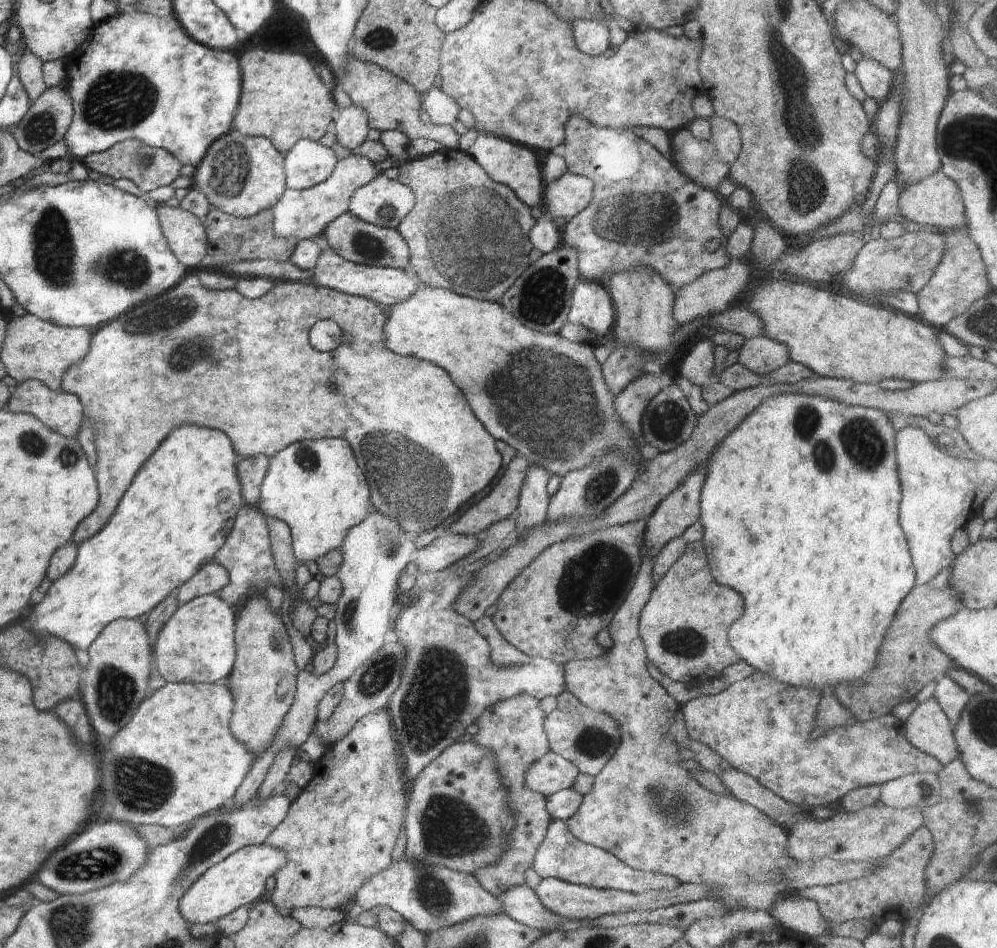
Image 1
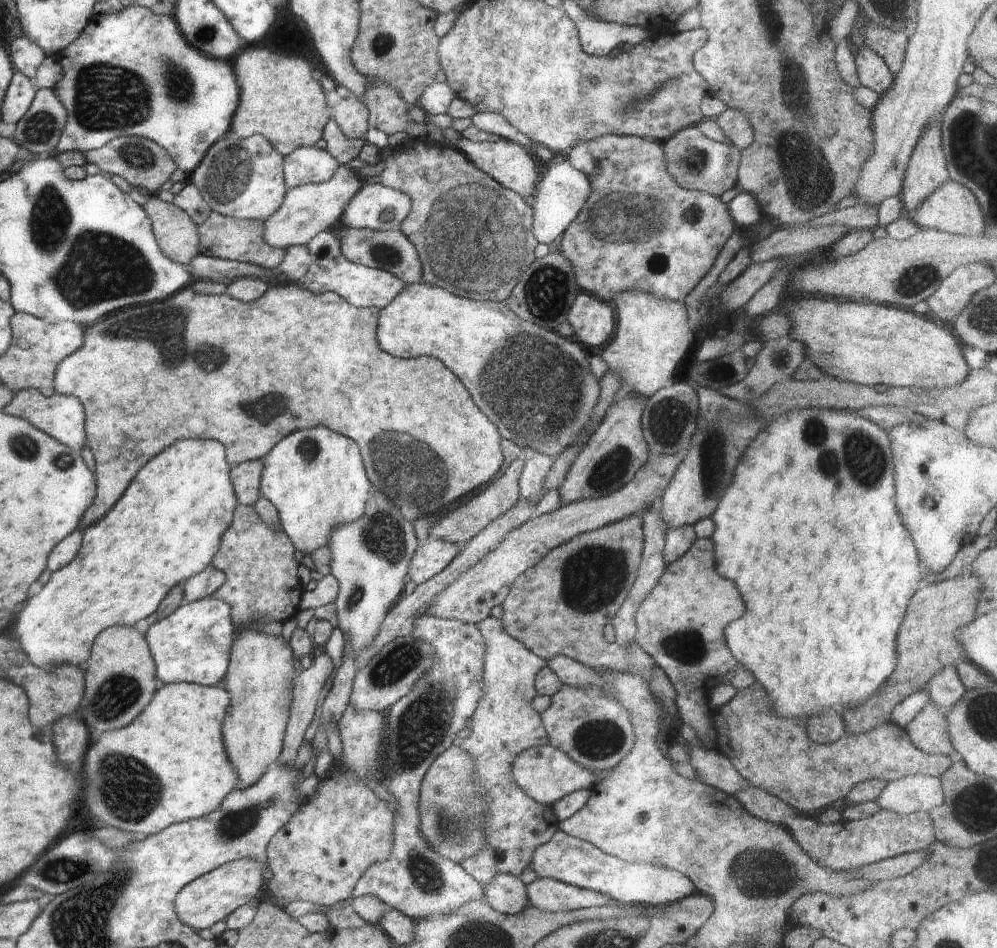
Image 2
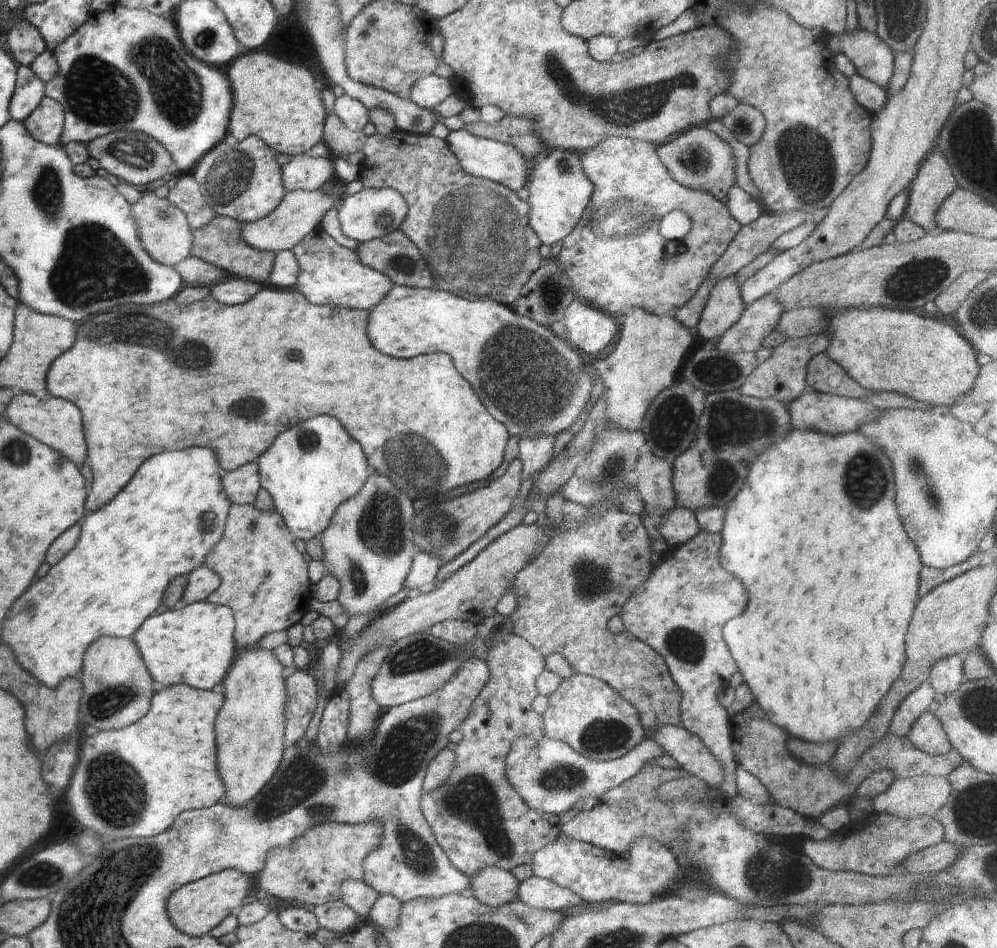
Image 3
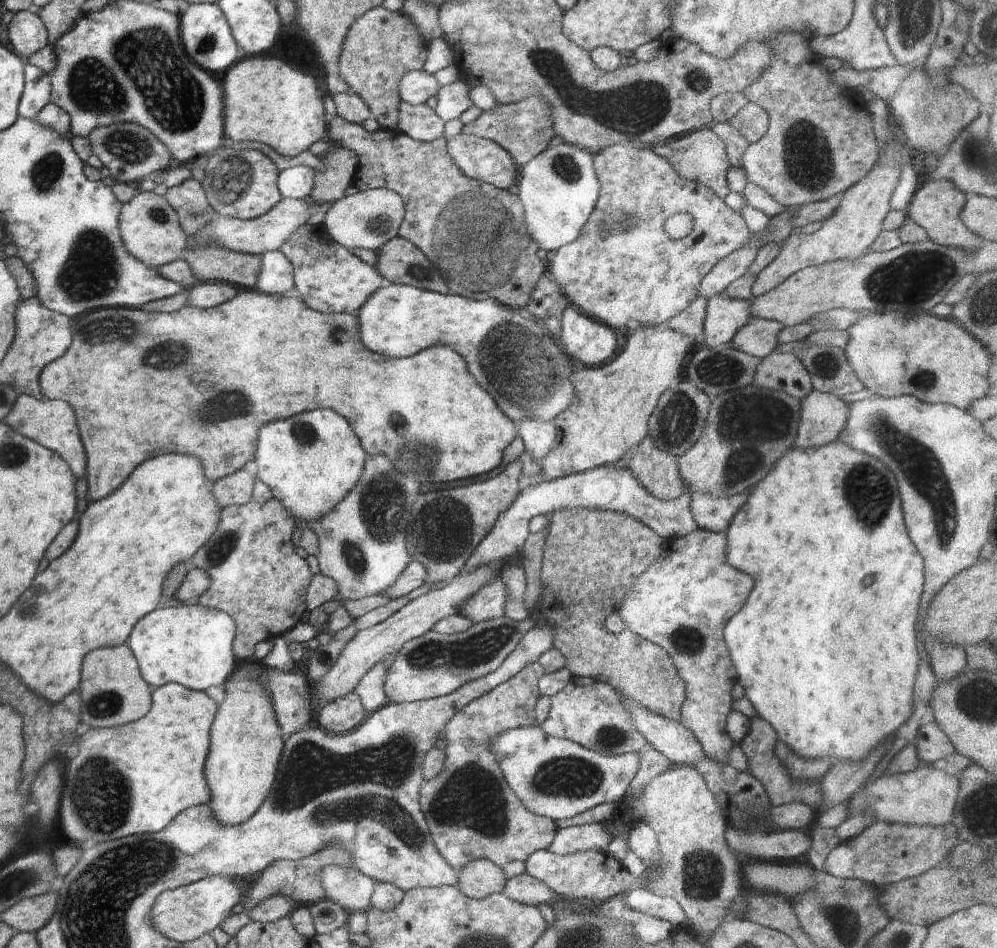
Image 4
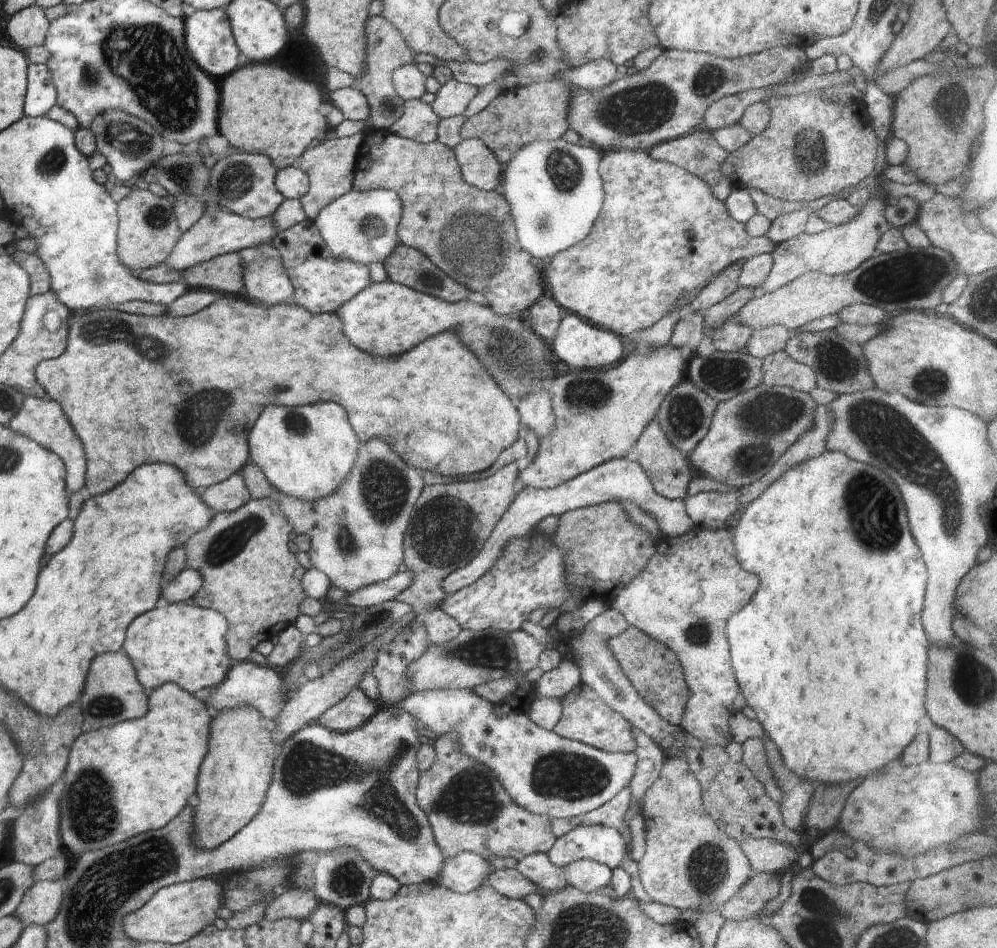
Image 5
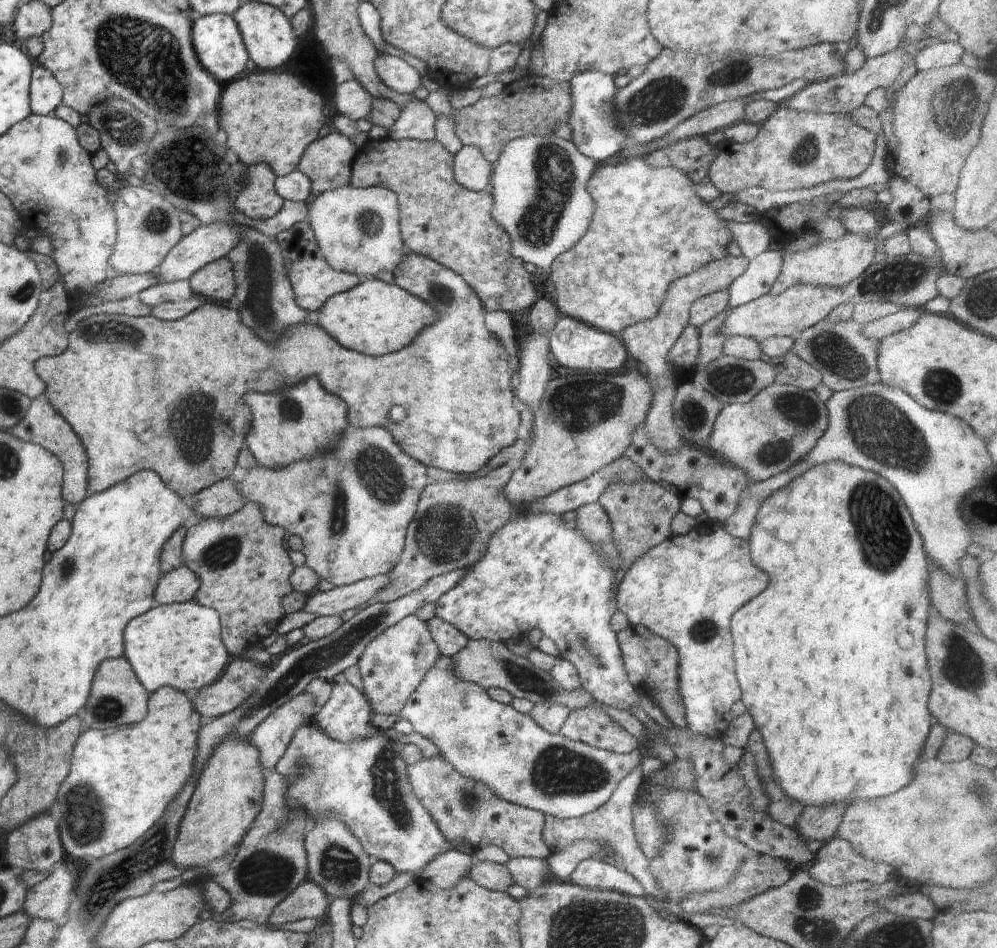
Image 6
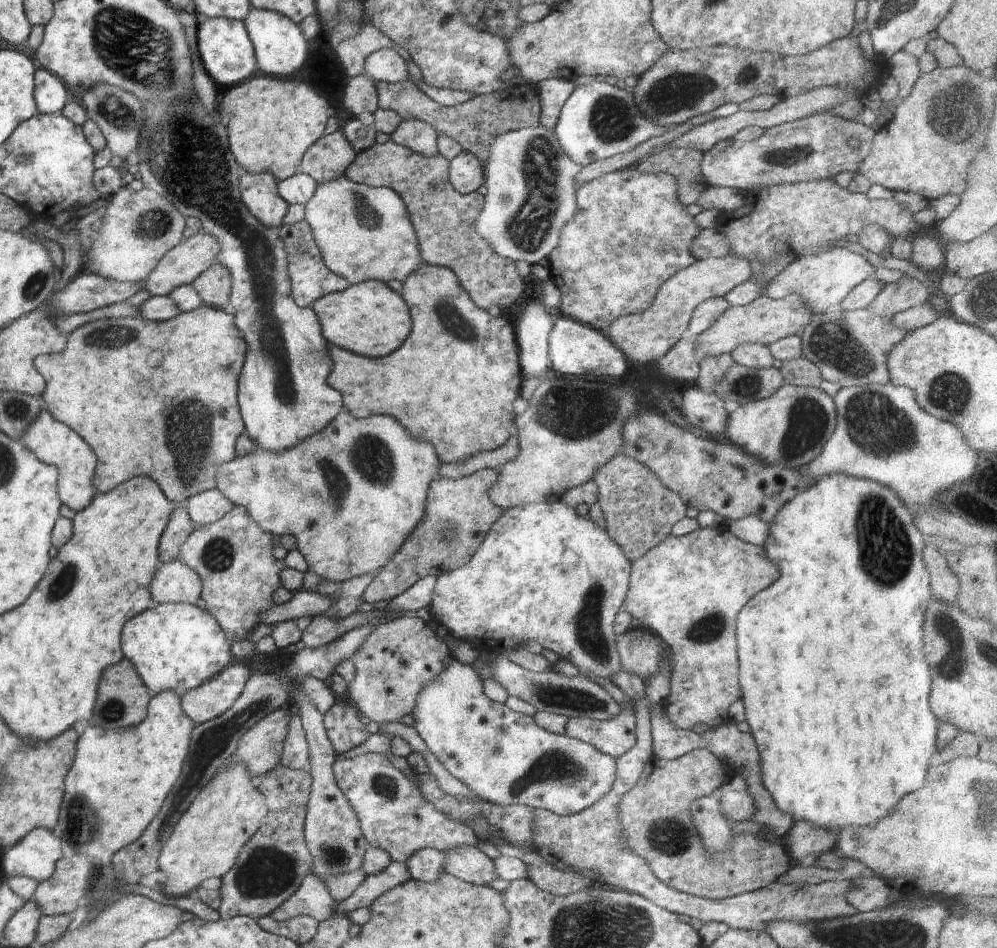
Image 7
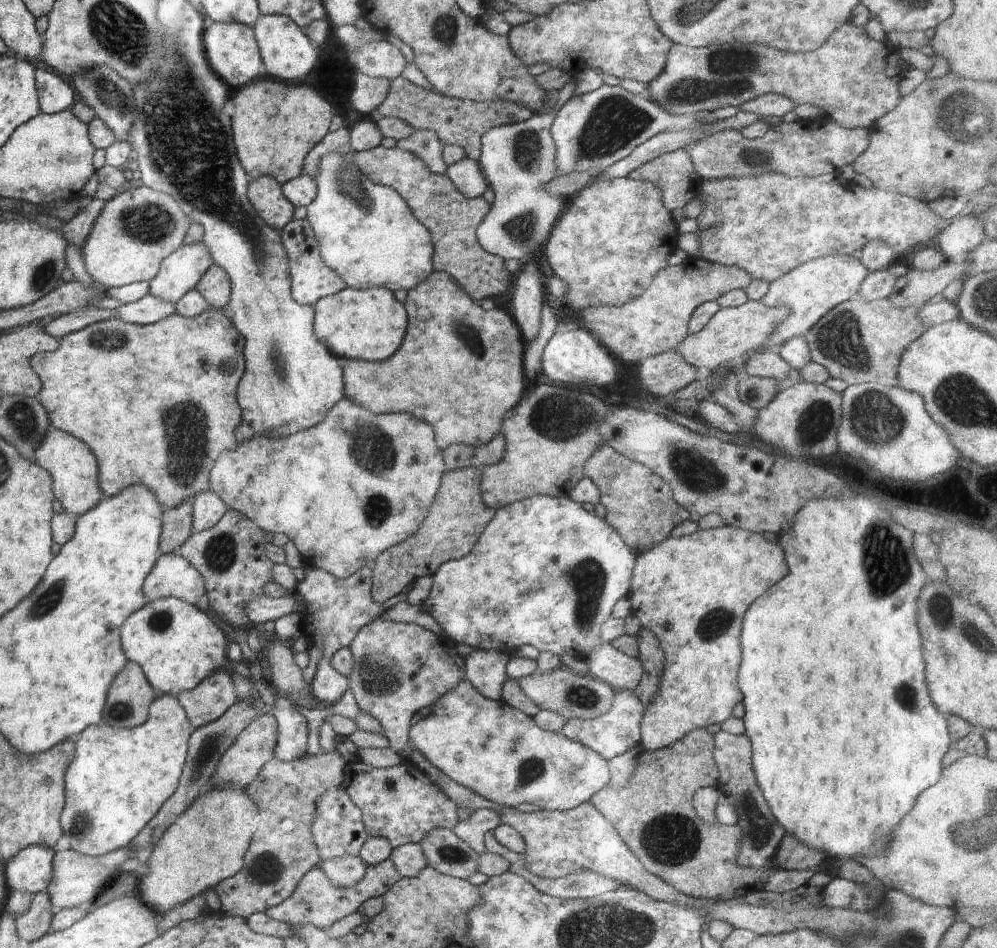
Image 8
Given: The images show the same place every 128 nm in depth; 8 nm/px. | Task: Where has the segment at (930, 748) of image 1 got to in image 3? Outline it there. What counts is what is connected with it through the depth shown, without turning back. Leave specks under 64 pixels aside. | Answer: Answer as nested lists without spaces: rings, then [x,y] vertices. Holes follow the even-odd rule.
[[[929,711],[916,720],[907,738],[915,748],[928,755],[947,755],[952,750],[942,724]]]

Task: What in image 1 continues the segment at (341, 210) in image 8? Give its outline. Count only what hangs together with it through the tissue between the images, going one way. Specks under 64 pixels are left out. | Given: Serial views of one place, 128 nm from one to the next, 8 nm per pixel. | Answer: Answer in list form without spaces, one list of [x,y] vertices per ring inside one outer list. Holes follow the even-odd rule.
[[[384,172],[351,196],[349,211],[356,218],[379,227],[396,229],[414,208],[415,194],[409,186],[390,179]]]

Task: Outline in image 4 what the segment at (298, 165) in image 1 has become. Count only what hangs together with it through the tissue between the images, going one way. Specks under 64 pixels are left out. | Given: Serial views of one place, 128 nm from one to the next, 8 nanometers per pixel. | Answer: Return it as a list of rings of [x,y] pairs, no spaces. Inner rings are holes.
[[[308,166],[290,167],[278,175],[278,188],[283,197],[296,200],[310,196],[314,188],[314,171]]]

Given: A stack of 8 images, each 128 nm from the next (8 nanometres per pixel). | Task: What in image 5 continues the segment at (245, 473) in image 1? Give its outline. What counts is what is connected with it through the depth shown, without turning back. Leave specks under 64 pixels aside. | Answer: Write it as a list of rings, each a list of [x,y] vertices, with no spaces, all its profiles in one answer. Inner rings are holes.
[[[238,472],[227,480],[204,489],[200,498],[214,513],[230,513],[249,502],[251,495],[241,472]]]

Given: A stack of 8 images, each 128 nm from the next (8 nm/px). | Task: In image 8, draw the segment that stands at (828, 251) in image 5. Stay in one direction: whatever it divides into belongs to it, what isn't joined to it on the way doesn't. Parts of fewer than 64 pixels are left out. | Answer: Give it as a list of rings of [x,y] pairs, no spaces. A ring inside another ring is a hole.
[[[838,254],[838,256],[810,260],[800,264],[788,274],[770,281],[768,292],[761,300],[762,304],[770,307],[788,306],[792,314],[786,317],[786,320],[776,328],[776,332],[772,332],[772,336],[758,350],[768,347],[777,350],[786,340],[796,336],[804,336],[834,306],[856,299],[860,284],[869,274],[870,270],[853,255],[842,256]]]

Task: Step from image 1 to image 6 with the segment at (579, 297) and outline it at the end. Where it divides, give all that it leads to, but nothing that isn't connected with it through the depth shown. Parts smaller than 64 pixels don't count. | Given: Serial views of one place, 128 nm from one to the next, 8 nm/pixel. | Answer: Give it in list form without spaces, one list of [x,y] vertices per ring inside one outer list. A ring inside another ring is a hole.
[[[560,316],[549,338],[549,350],[559,365],[572,372],[618,372],[628,358],[620,338],[571,317]]]

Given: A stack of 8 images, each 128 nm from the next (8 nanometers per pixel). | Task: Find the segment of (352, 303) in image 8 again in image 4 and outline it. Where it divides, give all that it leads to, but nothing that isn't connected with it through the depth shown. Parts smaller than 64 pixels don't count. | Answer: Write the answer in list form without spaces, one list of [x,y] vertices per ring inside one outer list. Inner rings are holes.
[[[390,283],[384,288],[376,290],[368,302],[360,308],[358,322],[360,322],[360,338],[362,344],[372,350],[386,356],[412,356],[426,346],[449,346],[454,348],[456,354],[460,354],[470,374],[476,378],[476,382],[483,388],[510,416],[510,420],[518,426],[524,422],[524,418],[553,422],[556,416],[560,416],[574,398],[574,386],[570,382],[570,358],[562,350],[558,341],[546,330],[543,323],[538,322],[526,309],[508,308],[498,304],[492,297],[471,298],[458,296],[449,292],[440,294],[413,287]]]

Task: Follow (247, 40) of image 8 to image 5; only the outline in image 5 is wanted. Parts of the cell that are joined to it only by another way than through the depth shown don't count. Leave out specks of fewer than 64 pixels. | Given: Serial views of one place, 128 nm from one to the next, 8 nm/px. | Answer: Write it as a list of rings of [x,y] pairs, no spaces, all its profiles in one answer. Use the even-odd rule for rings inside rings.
[[[224,9],[198,10],[192,16],[185,18],[185,40],[187,50],[195,62],[198,62],[198,67],[210,77],[224,80],[238,69],[240,50]]]

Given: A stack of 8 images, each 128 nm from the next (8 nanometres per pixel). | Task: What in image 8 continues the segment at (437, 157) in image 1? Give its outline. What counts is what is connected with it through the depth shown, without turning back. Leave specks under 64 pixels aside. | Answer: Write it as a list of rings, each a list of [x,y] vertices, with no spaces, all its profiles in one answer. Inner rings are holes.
[[[378,145],[367,151],[355,151],[354,162],[368,180],[398,192],[420,224],[428,228],[434,247],[434,271],[450,275],[476,303],[511,289],[513,275],[506,268],[506,259],[487,253],[476,238],[476,228],[489,211],[484,197],[469,199],[462,196],[447,173],[430,172],[418,156],[396,146],[387,148]]]

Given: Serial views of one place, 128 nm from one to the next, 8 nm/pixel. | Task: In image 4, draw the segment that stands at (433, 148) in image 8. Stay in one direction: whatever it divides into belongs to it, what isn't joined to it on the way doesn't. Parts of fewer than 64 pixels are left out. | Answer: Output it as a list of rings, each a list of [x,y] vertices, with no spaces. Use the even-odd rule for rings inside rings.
[[[398,102],[398,132],[420,142],[430,142],[443,136],[444,127],[445,122],[428,105]]]

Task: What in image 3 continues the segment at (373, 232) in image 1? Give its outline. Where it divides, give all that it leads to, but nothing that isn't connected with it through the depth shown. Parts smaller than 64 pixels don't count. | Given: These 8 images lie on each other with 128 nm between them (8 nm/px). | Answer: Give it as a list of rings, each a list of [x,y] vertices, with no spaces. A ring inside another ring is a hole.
[[[400,230],[383,238],[359,244],[356,254],[365,266],[384,274],[393,285],[420,289],[433,289],[434,287],[434,278],[419,249]]]

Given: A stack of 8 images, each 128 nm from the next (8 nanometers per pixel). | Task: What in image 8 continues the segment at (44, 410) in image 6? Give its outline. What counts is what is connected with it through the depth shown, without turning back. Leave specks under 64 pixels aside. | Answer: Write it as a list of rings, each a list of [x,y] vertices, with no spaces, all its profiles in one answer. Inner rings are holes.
[[[49,426],[33,460],[36,464],[40,464],[40,468],[47,469],[55,478],[56,500],[60,501],[65,512],[71,516],[77,518],[86,515],[104,497],[99,483],[98,458],[92,456],[88,446],[84,442],[76,440],[74,436]]]

